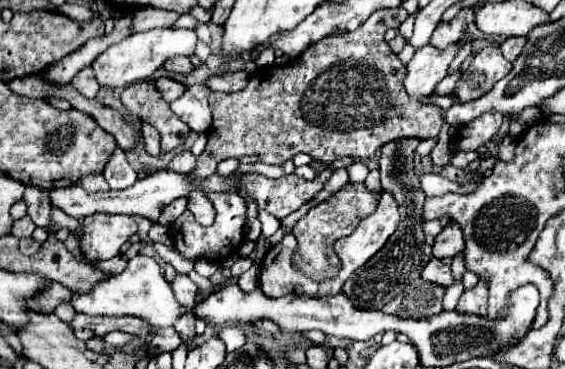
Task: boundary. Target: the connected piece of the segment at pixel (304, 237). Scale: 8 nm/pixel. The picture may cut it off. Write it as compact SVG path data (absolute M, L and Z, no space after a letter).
M348 182L348 184L344 184L344 188L340 188L340 192L336 192L328 200L320 202L318 206L314 206L292 228L292 234L298 240L298 250L296 250L296 256L294 256L294 264L306 276L310 276L314 280L336 276L336 272L340 268L340 258L332 250L332 244L342 236L350 236L354 232L354 228L360 224L360 220L364 220L366 216L370 216L372 210L376 210L378 200L380 200L380 196L374 196L372 192L368 192L364 184Z

